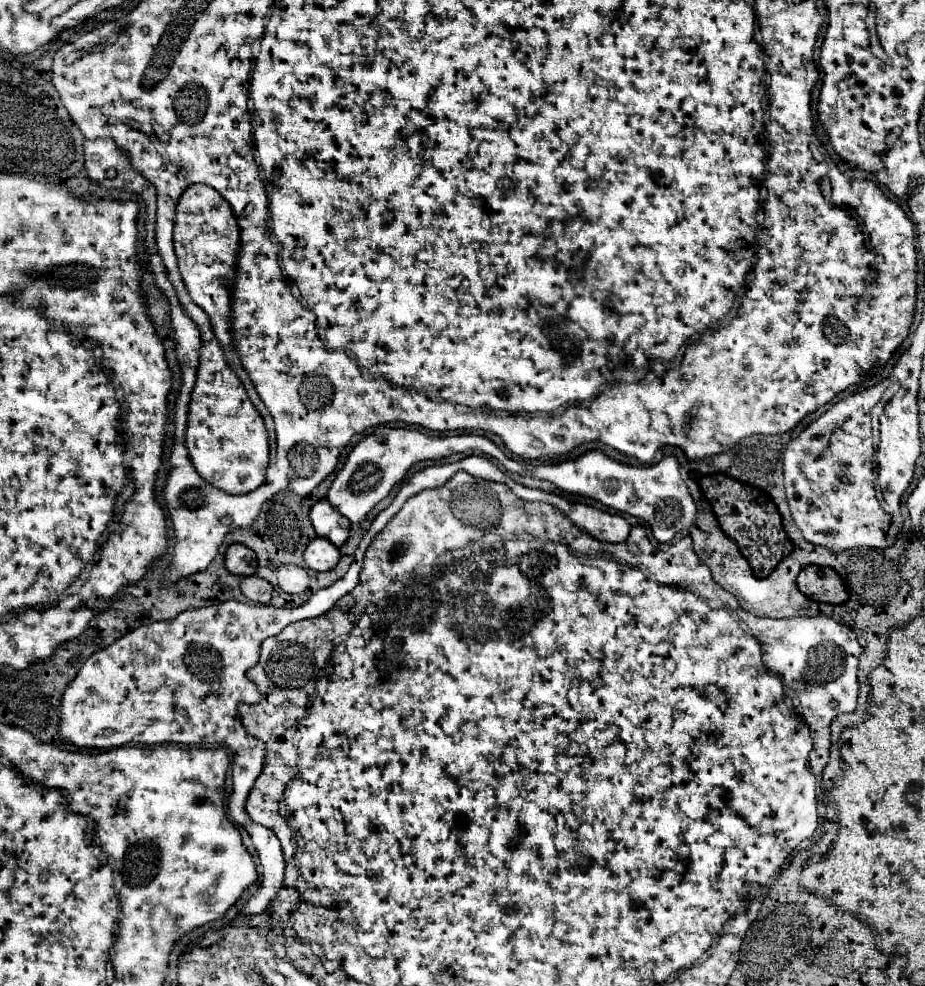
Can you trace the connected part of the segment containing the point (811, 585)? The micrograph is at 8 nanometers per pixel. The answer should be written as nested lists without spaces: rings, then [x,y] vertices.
[[[809,565],[797,577],[799,591],[817,603],[845,603],[847,589],[841,577],[831,567]]]

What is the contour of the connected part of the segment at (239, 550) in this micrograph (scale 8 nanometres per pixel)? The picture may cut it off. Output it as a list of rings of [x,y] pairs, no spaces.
[[[239,543],[229,545],[229,549],[225,553],[225,567],[227,567],[229,573],[239,575],[239,577],[253,575],[257,571],[255,551],[251,551],[249,547],[239,545]]]

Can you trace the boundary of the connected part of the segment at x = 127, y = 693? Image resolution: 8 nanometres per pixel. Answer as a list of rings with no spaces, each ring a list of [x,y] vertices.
[[[465,457],[461,461],[455,463],[445,463],[445,465],[429,465],[421,471],[417,471],[407,483],[401,485],[399,493],[395,495],[393,503],[383,509],[375,521],[371,523],[369,531],[365,533],[365,537],[361,539],[357,551],[355,551],[355,561],[351,563],[349,571],[331,587],[319,589],[317,593],[313,593],[303,605],[299,607],[273,607],[273,605],[249,605],[249,603],[237,603],[237,601],[223,601],[211,607],[197,607],[197,609],[187,609],[183,613],[179,613],[175,619],[171,621],[157,621],[151,625],[143,625],[137,627],[133,631],[129,631],[127,635],[123,635],[121,639],[117,639],[113,645],[99,649],[97,653],[93,653],[87,663],[83,663],[83,667],[79,669],[77,677],[65,687],[63,691],[63,699],[61,699],[61,713],[59,713],[59,737],[65,743],[73,743],[75,747],[95,747],[95,749],[113,749],[113,747],[121,747],[121,745],[157,745],[157,743],[181,743],[181,745],[199,745],[199,743],[217,743],[217,745],[225,745],[231,753],[233,753],[233,793],[229,797],[229,813],[231,817],[245,827],[245,831],[251,835],[253,845],[257,849],[259,855],[259,863],[261,863],[261,881],[259,881],[259,889],[257,893],[253,893],[253,897],[249,897],[249,901],[241,907],[243,915],[255,915],[261,913],[269,901],[277,895],[277,891],[283,885],[283,853],[281,853],[281,843],[275,837],[275,833],[263,825],[257,825],[249,819],[247,811],[245,811],[245,801],[249,797],[249,791],[253,787],[253,783],[257,781],[257,777],[261,775],[263,769],[263,755],[265,755],[265,745],[247,735],[241,721],[237,719],[237,705],[239,703],[257,703],[261,699],[261,693],[257,691],[257,687],[247,679],[247,669],[251,669],[257,659],[259,659],[259,651],[261,651],[261,643],[267,637],[275,637],[279,635],[289,623],[301,621],[301,619],[311,619],[311,617],[321,617],[325,615],[343,595],[347,595],[349,591],[355,589],[357,579],[359,579],[359,571],[361,571],[361,563],[363,563],[363,555],[369,547],[369,543],[373,541],[373,537],[389,523],[389,519],[393,515],[399,513],[399,509],[405,505],[405,501],[417,493],[421,493],[423,489],[435,489],[435,487],[443,487],[459,469],[465,469],[469,475],[479,477],[479,479],[487,479],[487,481],[499,481],[505,483],[517,497],[525,499],[525,501],[543,501],[549,503],[553,507],[557,507],[559,511],[563,511],[579,529],[583,529],[585,533],[589,533],[593,539],[599,541],[607,541],[607,543],[623,543],[629,535],[631,525],[621,517],[621,515],[611,515],[587,505],[569,505],[565,499],[553,495],[553,493],[545,493],[539,489],[529,489],[517,481],[513,481],[511,477],[507,477],[497,465],[493,465],[489,459],[485,457]]]

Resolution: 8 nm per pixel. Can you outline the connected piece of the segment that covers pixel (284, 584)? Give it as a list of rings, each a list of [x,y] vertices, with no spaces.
[[[281,565],[277,569],[277,581],[285,593],[303,593],[309,589],[307,571],[297,565]]]

